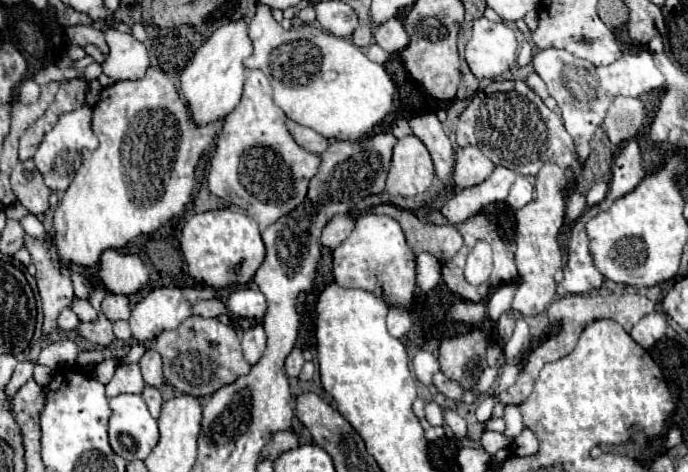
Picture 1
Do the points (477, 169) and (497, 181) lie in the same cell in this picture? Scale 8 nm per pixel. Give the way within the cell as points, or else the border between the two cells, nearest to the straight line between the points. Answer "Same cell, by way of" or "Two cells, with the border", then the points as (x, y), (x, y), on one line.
Two cells, with the border (457, 190), (463, 190), (482, 183), (491, 175), (496, 166)

